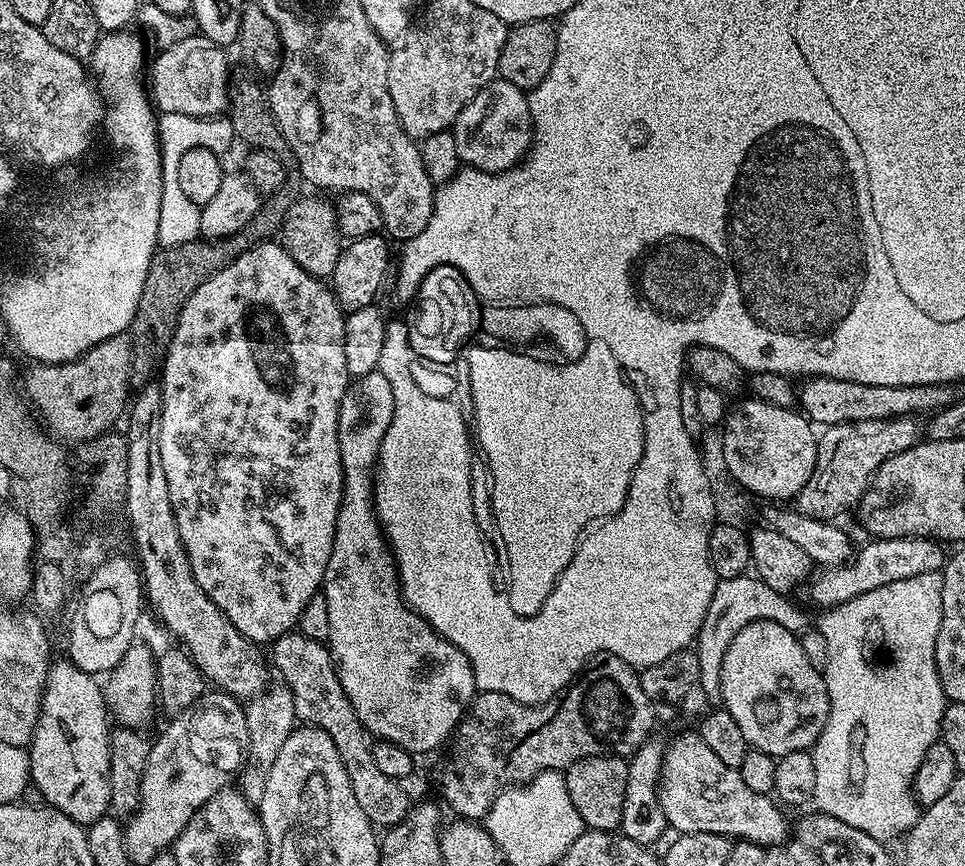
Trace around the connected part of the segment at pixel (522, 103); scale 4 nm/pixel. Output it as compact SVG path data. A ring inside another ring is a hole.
M499 78L493 80L461 110L450 130L467 167L483 172L505 172L516 167L532 146L532 115L525 89Z

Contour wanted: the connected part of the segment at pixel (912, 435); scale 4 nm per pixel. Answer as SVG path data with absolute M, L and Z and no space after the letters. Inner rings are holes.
M891 416L862 422L829 424L819 433L810 482L794 498L796 511L815 520L835 521L847 508L855 509L872 475L894 454L921 443L922 424L916 416Z

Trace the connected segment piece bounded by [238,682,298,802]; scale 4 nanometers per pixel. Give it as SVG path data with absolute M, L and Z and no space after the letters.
M276 682L261 692L258 698L247 701L244 713L248 731L248 750L238 773L238 781L240 780L238 788L250 802L259 802L263 796L263 790L266 789L266 780L270 775L270 770L277 761L279 750L282 749L282 744L297 727L294 698L283 683Z

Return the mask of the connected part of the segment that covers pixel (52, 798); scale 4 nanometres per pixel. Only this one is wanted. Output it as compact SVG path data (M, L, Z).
M67 658L53 659L52 665L48 667L48 677L46 678L46 686L44 687L44 697L42 698L42 706L40 707L40 717L36 723L36 729L32 735L32 742L28 745L26 751L28 753L28 761L30 762L31 783L40 792L41 797L49 805L57 808L62 814L66 814L74 822L82 825L93 824L98 818L102 818L110 808L110 713L107 704L104 703L104 694L101 685L96 684L97 677L90 672L78 670L78 666L74 666L71 660Z

